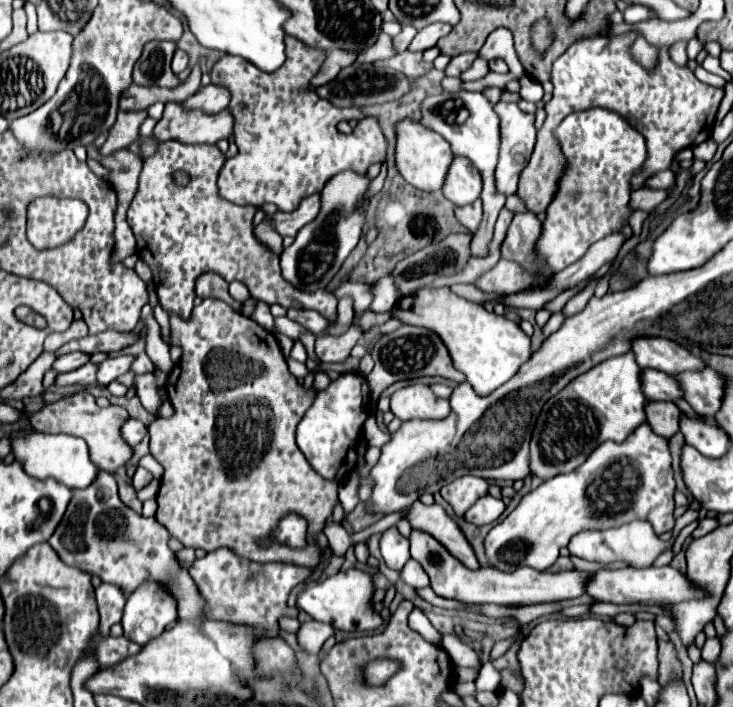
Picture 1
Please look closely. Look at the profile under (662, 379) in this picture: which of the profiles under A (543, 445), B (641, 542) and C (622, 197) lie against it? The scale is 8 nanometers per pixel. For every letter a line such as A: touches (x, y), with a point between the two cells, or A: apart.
A: touches (640, 386)
B: apart
C: apart

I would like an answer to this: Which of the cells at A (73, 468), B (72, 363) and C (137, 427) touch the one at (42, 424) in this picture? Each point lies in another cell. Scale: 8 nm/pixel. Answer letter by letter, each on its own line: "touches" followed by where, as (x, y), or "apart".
A: touches (76, 437)
B: apart
C: touches (123, 435)

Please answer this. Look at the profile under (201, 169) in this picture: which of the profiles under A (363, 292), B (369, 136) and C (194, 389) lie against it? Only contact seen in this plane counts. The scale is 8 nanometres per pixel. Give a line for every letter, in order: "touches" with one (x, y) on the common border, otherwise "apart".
A: touches (333, 295)
B: touches (229, 199)
C: touches (181, 317)

